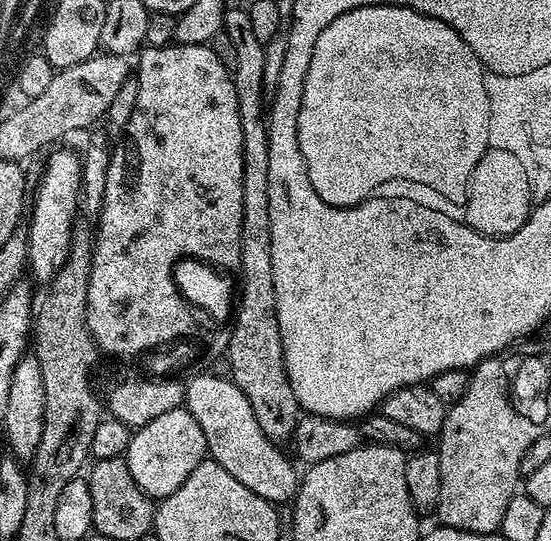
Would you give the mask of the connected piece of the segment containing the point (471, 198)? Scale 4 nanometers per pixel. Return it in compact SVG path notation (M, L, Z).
M503 148L487 149L470 177L462 219L477 233L488 237L507 237L520 229L530 217L534 200L528 177L516 155Z

